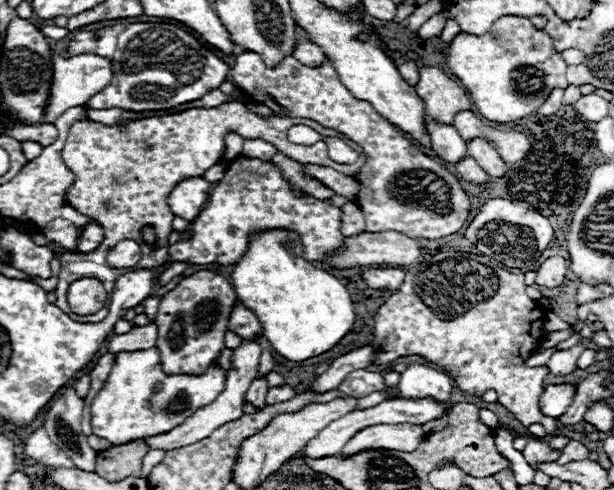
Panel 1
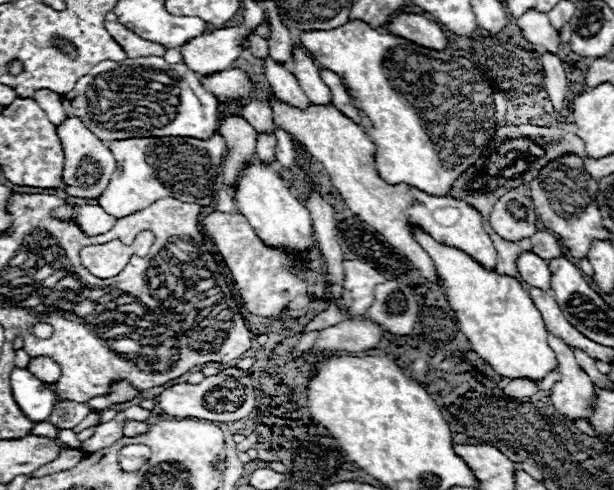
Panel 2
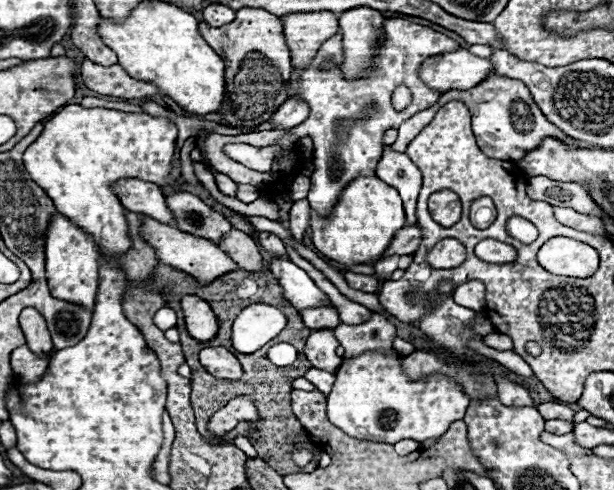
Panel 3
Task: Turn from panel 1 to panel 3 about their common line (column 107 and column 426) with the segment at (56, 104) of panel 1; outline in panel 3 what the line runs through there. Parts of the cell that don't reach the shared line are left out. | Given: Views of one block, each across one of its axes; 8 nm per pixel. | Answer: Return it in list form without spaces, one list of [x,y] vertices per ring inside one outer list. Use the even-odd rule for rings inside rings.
[[[466,48],[428,58],[418,70],[420,80],[438,92],[472,88],[488,74],[492,74],[490,60],[474,56]]]

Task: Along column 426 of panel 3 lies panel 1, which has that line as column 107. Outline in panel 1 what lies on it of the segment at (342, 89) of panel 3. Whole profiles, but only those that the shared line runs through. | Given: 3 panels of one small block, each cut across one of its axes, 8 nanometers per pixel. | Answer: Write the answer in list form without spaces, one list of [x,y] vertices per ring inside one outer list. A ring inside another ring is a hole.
[[[120,24],[110,28],[100,28],[94,32],[78,32],[68,44],[68,54],[76,56],[82,52],[94,52],[106,56],[118,70],[112,82],[88,100],[88,108],[124,108],[124,110],[164,110],[174,108],[184,102],[202,98],[206,92],[218,88],[228,78],[228,64],[214,56],[202,46],[192,34],[176,28],[172,24]]]

